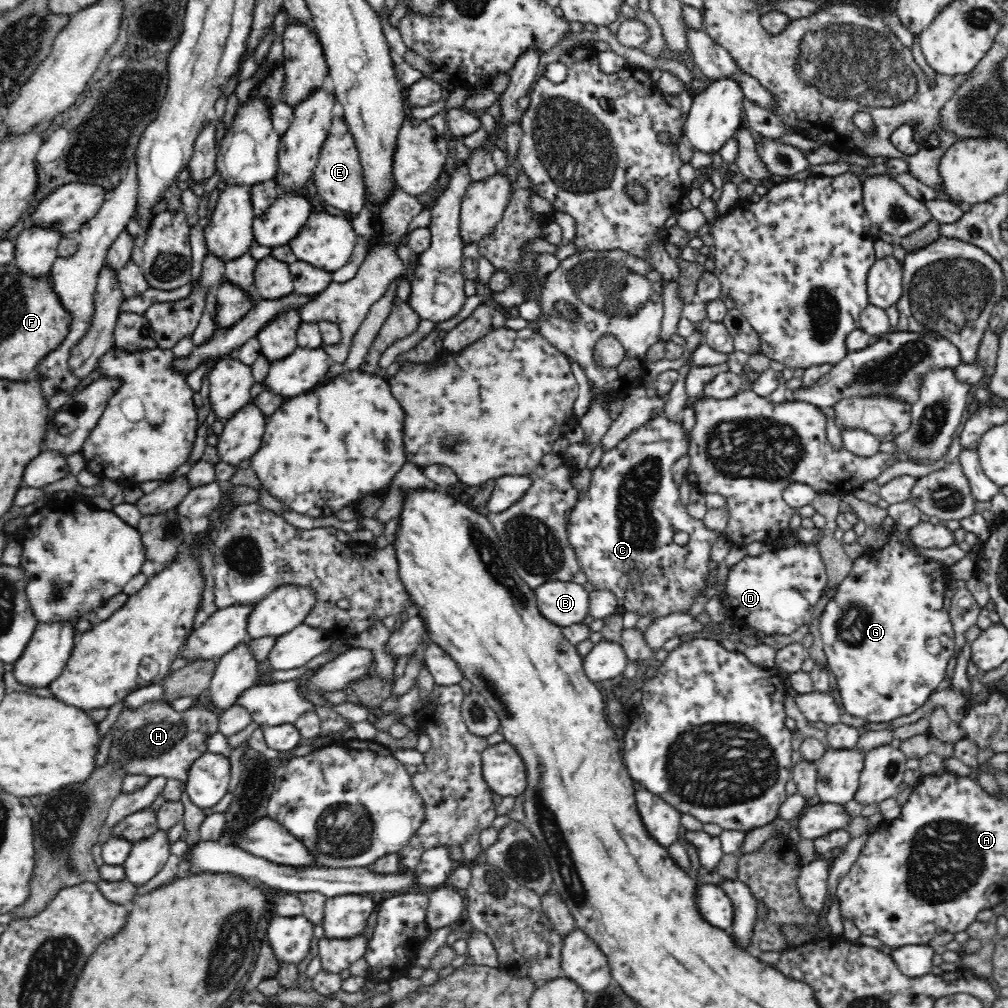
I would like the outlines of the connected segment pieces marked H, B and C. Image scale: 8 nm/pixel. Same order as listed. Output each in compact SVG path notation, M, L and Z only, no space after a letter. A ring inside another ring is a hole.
M150 701L136 709L126 709L118 716L117 722L110 728L110 748L107 762L118 765L125 776L146 776L147 778L165 777L167 780L187 782L188 770L200 755L206 753L204 740L219 731L219 716L214 710L199 708L196 705L184 712L176 712L168 702Z
M572 581L545 582L534 589L534 595L540 613L556 626L581 623L588 614L589 593Z
M664 414L659 417L651 418L645 425L637 428L632 434L629 434L616 448L612 448L609 452L602 455L600 463L593 468L590 477L588 490L579 491L579 498L576 504L572 507L572 512L568 514L568 524L566 526L566 535L568 535L568 544L572 547L572 551L576 554L578 560L578 571L585 574L587 582L594 586L596 590L612 591L616 596L617 610L622 614L627 612L635 612L639 617L650 615L652 620L668 616L674 613L688 613L691 606L694 604L695 598L704 593L706 588L713 586L713 572L708 569L710 562L710 552L712 546L719 535L716 531L706 529L701 520L695 519L688 511L687 506L682 505L680 501L680 493L673 479L672 464L689 452L689 440L684 435L681 423L674 423L667 420ZM678 532L686 532L688 534L688 542L684 545L678 545L674 542L674 534Z

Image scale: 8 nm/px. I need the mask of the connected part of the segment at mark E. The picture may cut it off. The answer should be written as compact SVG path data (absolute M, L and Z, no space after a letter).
M332 117L328 138L323 142L319 154L313 183L326 205L358 215L367 202L368 188L364 181L364 167L360 163L360 152L356 143L345 119Z

